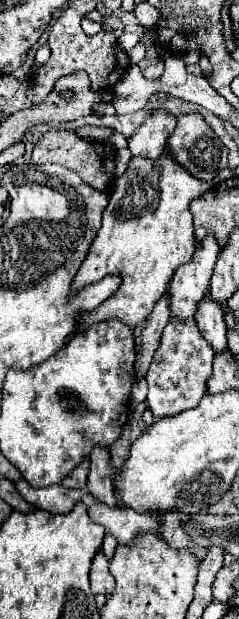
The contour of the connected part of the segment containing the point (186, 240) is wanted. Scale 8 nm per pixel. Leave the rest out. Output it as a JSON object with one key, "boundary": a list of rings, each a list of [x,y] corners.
{"boundary":[[[163,154],[157,162],[151,162],[145,158],[131,158],[125,174],[113,182],[111,198],[109,198],[109,204],[103,212],[103,224],[101,224],[101,228],[89,248],[85,262],[81,264],[79,272],[75,274],[73,282],[71,282],[71,294],[79,294],[85,286],[95,284],[101,278],[111,276],[111,274],[121,276],[121,286],[111,298],[107,298],[95,310],[81,312],[77,316],[77,330],[75,332],[87,330],[87,326],[91,326],[91,324],[113,320],[113,318],[125,322],[131,328],[145,322],[145,318],[151,314],[153,306],[167,292],[167,284],[173,278],[175,270],[179,266],[187,264],[195,254],[197,244],[195,244],[195,228],[193,228],[191,212],[189,212],[189,202],[197,194],[207,192],[211,186],[213,186],[211,182],[199,182],[195,176],[191,176],[185,168],[181,168],[177,162],[173,162],[173,158],[169,154]]]}

